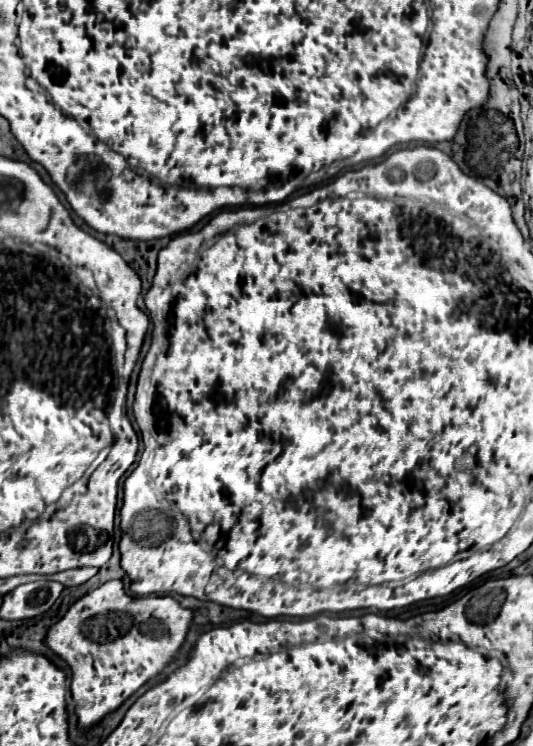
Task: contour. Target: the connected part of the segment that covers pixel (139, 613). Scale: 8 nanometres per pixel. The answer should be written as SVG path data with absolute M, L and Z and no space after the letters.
M110 580L74 602L64 618L50 628L46 644L56 654L60 654L72 668L72 698L76 702L80 728L90 728L90 724L100 720L104 714L116 710L130 694L146 684L146 680L156 676L180 650L188 634L190 622L192 610L182 608L172 596L128 596L120 580Z

